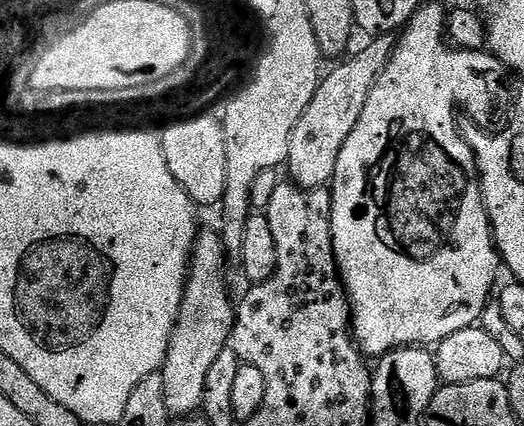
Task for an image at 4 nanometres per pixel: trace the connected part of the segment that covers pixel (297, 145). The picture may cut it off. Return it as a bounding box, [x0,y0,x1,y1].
[286,34,396,190]

